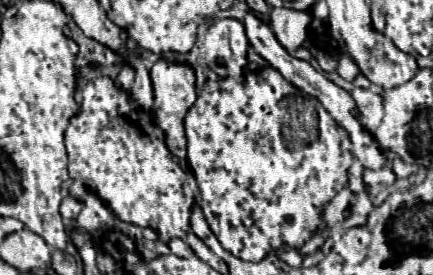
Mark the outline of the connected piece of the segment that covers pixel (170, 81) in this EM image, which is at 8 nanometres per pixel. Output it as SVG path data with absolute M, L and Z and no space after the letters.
M159 57L155 61L155 65L149 69L149 77L153 81L153 93L155 93L155 103L153 103L153 111L157 117L157 125L165 131L167 139L177 145L177 143L185 143L185 131L183 131L183 115L189 111L189 107L195 103L197 99L197 91L195 91L195 75L187 65L181 63L171 63L165 57Z

